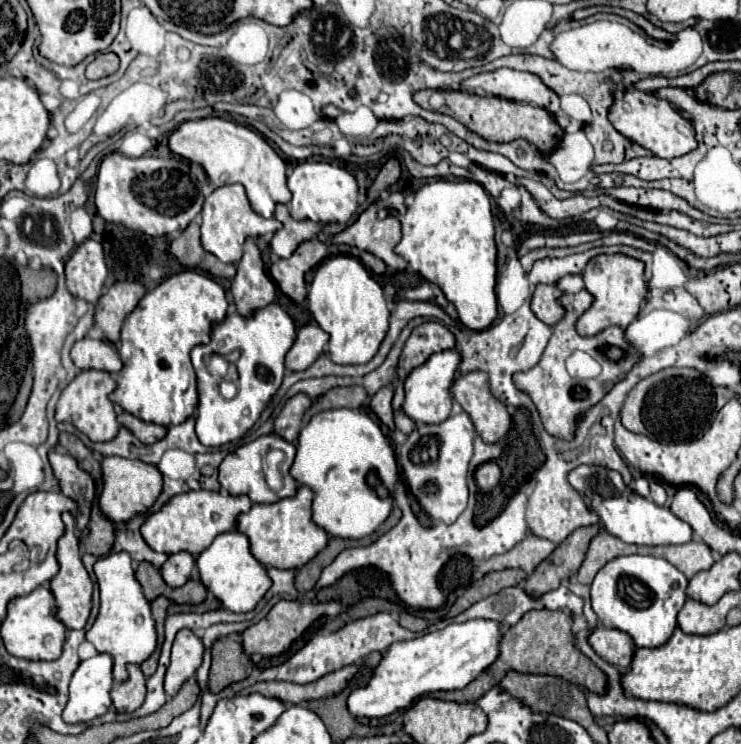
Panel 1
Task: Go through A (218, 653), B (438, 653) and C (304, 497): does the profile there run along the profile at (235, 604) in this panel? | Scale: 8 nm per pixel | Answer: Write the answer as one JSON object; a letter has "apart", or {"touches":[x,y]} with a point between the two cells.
{"A":"apart","B":"apart","C":{"touches":[249,547]}}

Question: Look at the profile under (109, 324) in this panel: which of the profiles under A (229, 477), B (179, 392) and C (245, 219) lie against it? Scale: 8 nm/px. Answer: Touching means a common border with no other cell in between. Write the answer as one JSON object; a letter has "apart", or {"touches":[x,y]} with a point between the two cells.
{"A":"apart","B":{"touches":[127,315]},"C":"apart"}

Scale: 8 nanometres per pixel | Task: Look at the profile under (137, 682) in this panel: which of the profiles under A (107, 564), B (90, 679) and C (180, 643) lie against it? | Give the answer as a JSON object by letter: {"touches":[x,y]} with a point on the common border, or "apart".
{"A":{"touches":[127,671]},"B":{"touches":[110,695]},"C":"apart"}

